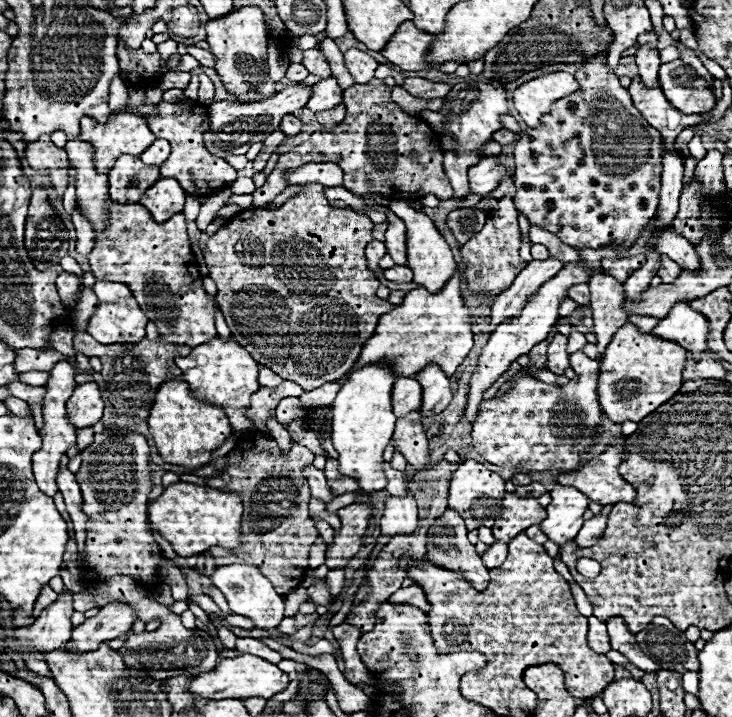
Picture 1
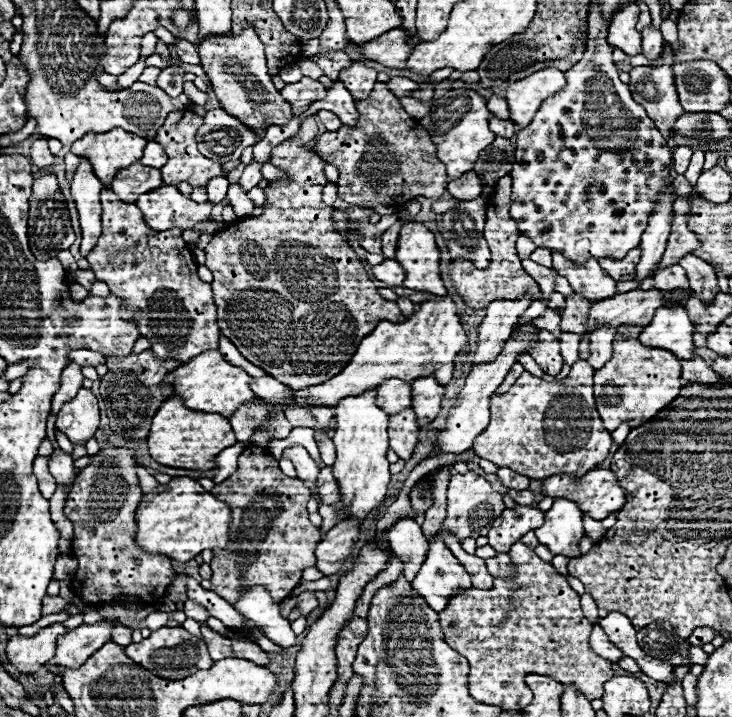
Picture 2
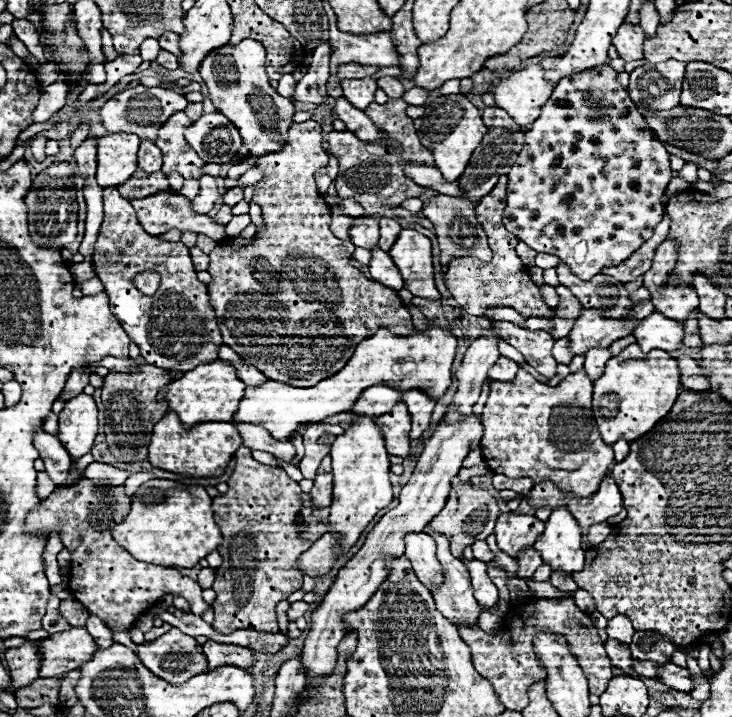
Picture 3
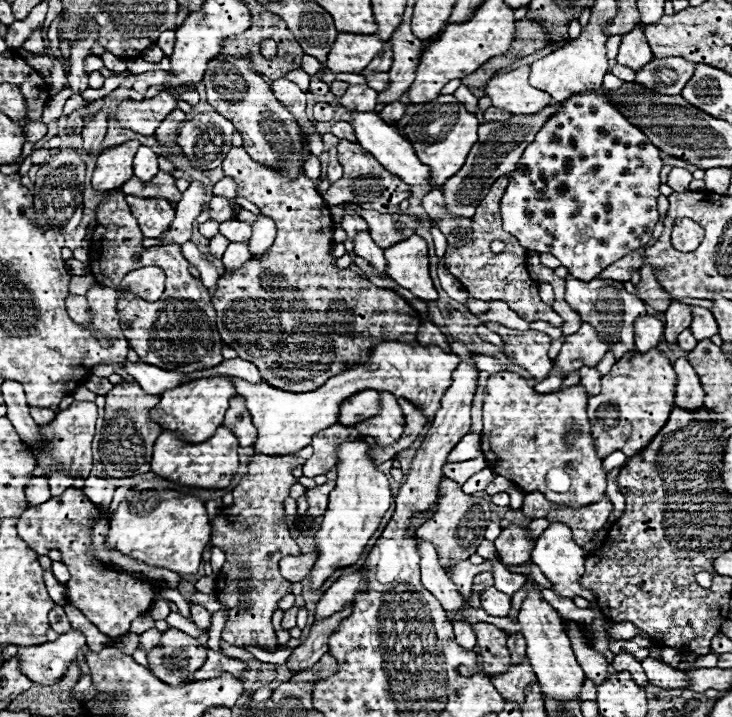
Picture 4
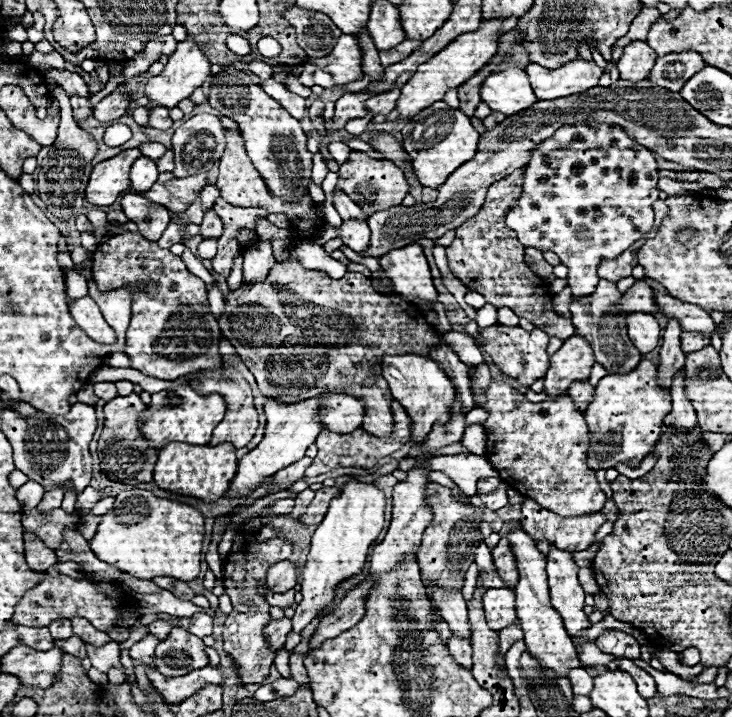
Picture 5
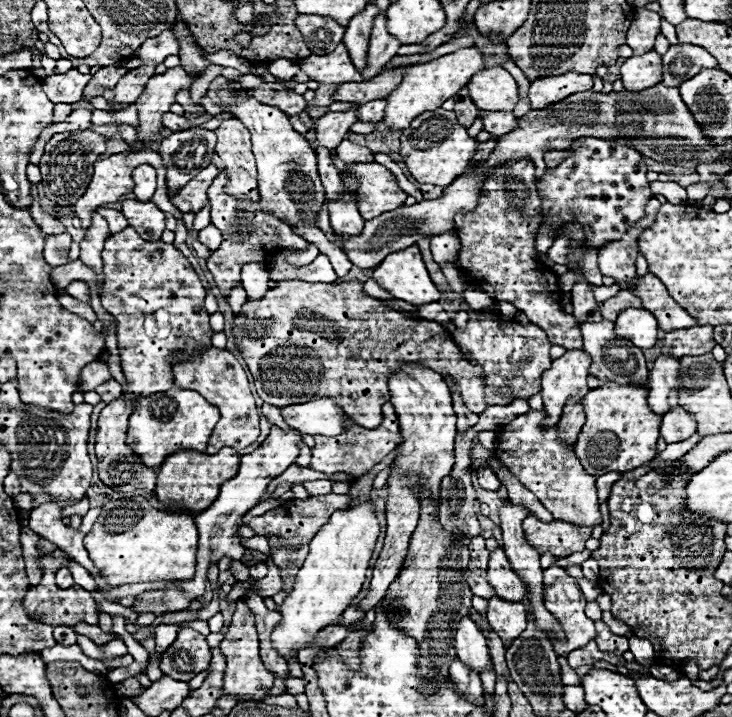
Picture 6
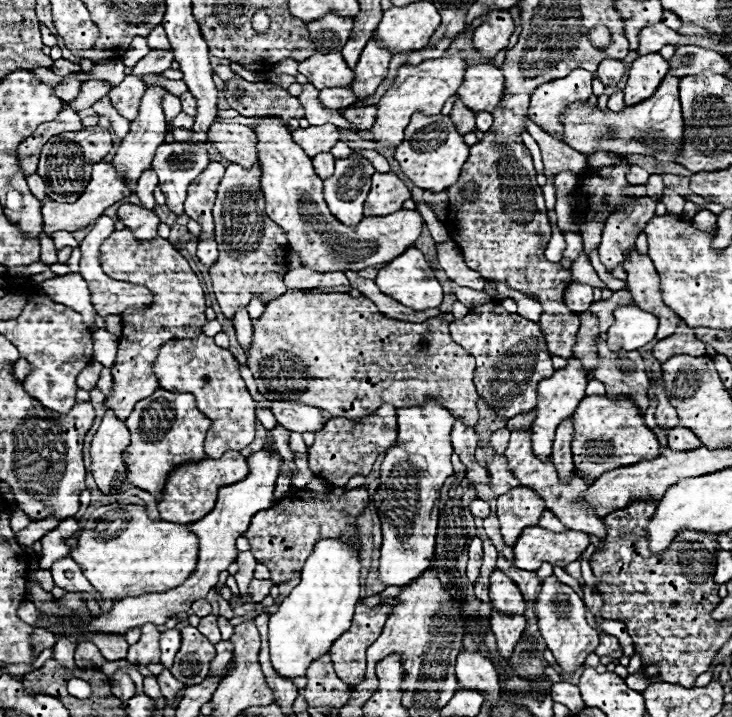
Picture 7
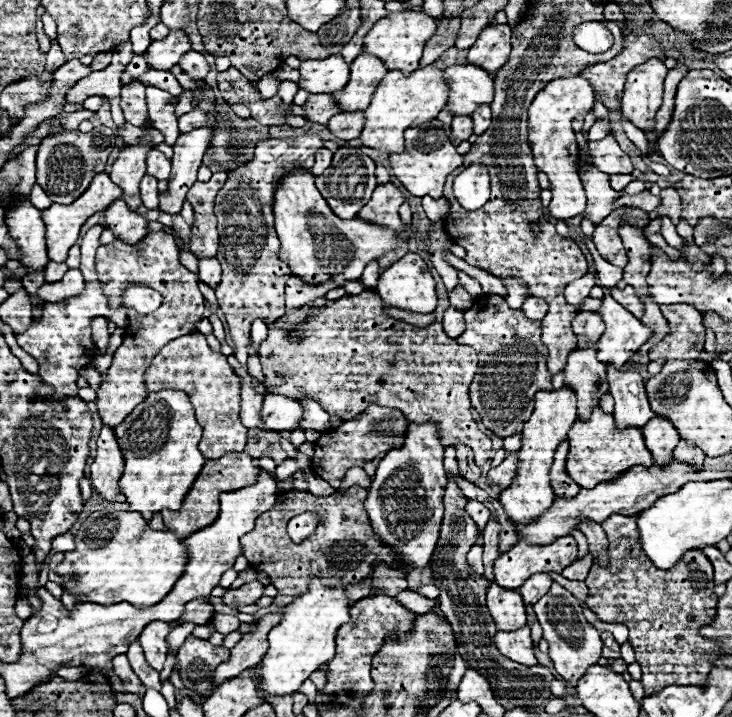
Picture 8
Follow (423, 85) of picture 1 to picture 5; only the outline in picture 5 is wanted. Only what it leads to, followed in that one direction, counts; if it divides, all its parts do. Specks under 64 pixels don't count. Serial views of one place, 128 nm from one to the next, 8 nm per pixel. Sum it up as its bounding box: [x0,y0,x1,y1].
[356,32,384,82]

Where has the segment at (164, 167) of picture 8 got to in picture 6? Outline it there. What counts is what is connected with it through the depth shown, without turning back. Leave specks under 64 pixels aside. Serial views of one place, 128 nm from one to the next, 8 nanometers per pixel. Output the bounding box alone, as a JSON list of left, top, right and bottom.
[160,126,216,190]

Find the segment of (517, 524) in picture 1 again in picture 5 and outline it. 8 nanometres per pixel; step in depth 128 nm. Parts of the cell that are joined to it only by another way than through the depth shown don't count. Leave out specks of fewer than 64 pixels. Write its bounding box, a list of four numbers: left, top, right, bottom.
[492,538,518,588]

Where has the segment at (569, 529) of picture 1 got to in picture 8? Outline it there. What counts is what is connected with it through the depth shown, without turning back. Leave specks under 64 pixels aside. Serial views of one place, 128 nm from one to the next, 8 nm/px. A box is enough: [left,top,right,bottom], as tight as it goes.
[534,582,602,686]

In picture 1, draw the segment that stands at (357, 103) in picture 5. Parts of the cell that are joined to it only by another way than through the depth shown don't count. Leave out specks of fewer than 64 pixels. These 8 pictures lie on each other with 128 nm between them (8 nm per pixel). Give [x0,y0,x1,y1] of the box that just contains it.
[344,48,378,84]

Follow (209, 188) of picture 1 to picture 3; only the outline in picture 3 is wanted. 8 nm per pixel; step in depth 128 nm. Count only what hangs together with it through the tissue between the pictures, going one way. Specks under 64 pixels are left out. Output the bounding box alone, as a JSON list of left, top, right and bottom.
[156,112,206,180]

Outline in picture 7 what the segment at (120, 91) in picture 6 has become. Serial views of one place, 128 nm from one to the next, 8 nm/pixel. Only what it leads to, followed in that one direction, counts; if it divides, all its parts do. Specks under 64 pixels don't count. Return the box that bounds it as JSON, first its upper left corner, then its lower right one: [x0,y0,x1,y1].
[132,50,174,80]

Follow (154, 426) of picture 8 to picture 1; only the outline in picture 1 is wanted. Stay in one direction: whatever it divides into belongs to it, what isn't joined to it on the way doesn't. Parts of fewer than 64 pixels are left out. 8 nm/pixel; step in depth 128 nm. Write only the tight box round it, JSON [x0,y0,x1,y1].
[174,336,260,432]

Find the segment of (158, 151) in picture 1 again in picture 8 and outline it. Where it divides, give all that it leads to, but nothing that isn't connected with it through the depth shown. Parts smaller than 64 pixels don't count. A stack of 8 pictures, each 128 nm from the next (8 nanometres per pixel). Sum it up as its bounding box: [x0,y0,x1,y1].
[140,176,158,210]

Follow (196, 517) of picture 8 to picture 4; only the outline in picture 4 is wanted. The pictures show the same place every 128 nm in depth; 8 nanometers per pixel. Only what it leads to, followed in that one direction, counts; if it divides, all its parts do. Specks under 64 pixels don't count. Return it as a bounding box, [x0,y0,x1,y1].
[152,426,238,490]

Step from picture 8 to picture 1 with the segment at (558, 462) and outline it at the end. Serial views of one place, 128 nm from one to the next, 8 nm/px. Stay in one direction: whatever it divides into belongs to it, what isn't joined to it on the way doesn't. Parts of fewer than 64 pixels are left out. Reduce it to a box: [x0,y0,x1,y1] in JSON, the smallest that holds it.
[588,272,628,356]

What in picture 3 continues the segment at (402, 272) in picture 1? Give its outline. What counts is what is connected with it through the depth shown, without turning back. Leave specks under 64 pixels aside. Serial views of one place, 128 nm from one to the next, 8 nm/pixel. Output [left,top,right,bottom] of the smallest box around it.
[370,248,404,290]

